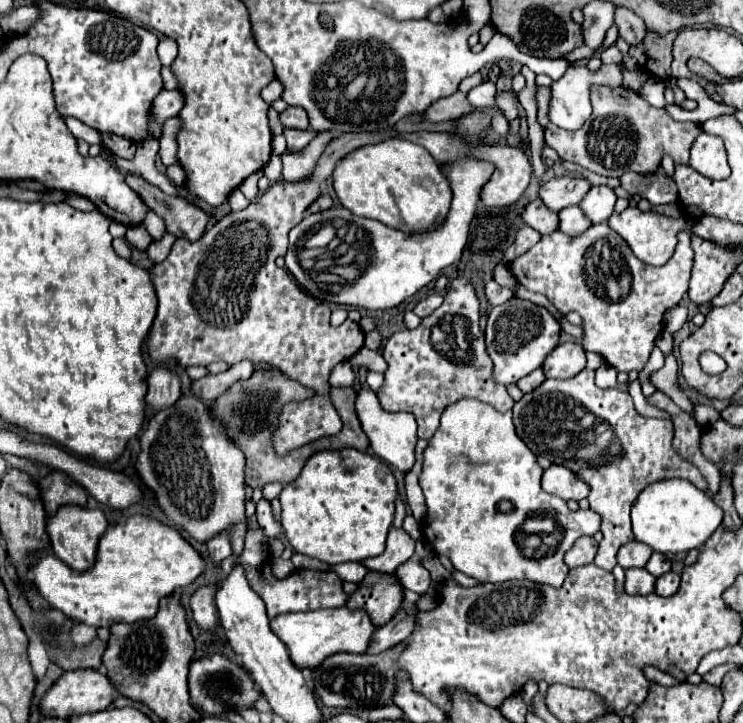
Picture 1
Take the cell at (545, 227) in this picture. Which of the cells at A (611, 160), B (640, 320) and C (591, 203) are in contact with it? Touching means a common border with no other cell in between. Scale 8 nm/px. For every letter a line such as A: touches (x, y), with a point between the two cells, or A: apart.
A: apart
B: touches (550, 233)
C: apart

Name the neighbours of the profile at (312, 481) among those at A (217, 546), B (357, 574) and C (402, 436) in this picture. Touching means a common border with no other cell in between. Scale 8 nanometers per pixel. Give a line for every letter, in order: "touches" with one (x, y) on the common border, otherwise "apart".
A: apart
B: touches (344, 562)
C: touches (380, 458)

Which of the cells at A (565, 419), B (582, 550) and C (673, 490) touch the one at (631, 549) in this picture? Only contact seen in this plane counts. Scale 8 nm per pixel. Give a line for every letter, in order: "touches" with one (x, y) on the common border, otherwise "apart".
A: touches (619, 548)
B: apart
C: touches (645, 543)

